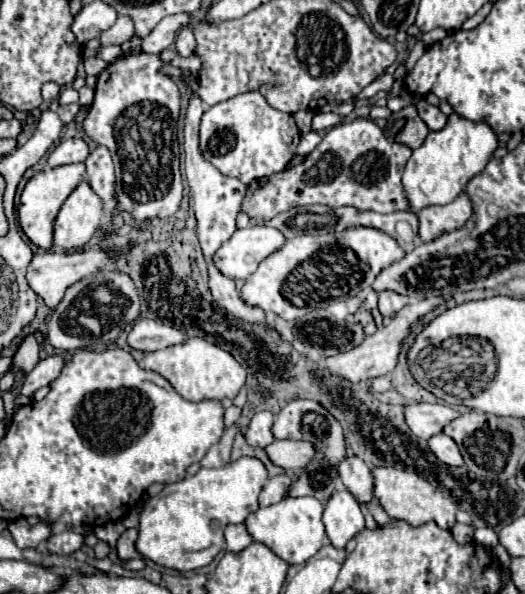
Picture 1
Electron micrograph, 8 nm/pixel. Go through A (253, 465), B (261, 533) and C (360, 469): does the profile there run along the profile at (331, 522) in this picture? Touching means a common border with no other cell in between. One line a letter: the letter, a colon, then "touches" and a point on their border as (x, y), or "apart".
A: apart
B: touches (323, 523)
C: touches (354, 496)

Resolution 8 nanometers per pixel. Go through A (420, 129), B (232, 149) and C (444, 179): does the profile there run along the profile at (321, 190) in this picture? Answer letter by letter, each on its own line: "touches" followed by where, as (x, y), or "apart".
A: touches (395, 141)
B: touches (269, 176)
C: touches (401, 181)

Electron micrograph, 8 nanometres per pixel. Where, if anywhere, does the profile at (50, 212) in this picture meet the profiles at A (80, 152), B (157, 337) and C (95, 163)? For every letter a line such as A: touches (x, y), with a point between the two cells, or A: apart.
A: touches (67, 164)
B: apart
C: touches (85, 170)

